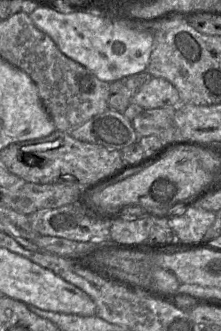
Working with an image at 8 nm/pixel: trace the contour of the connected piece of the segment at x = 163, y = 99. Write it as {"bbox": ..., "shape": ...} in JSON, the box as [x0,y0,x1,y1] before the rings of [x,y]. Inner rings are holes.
{"bbox":[131,77,180,110],"shape":[[[152,77],[131,98],[131,103],[143,110],[179,106],[180,95],[172,83],[164,78]]]}

